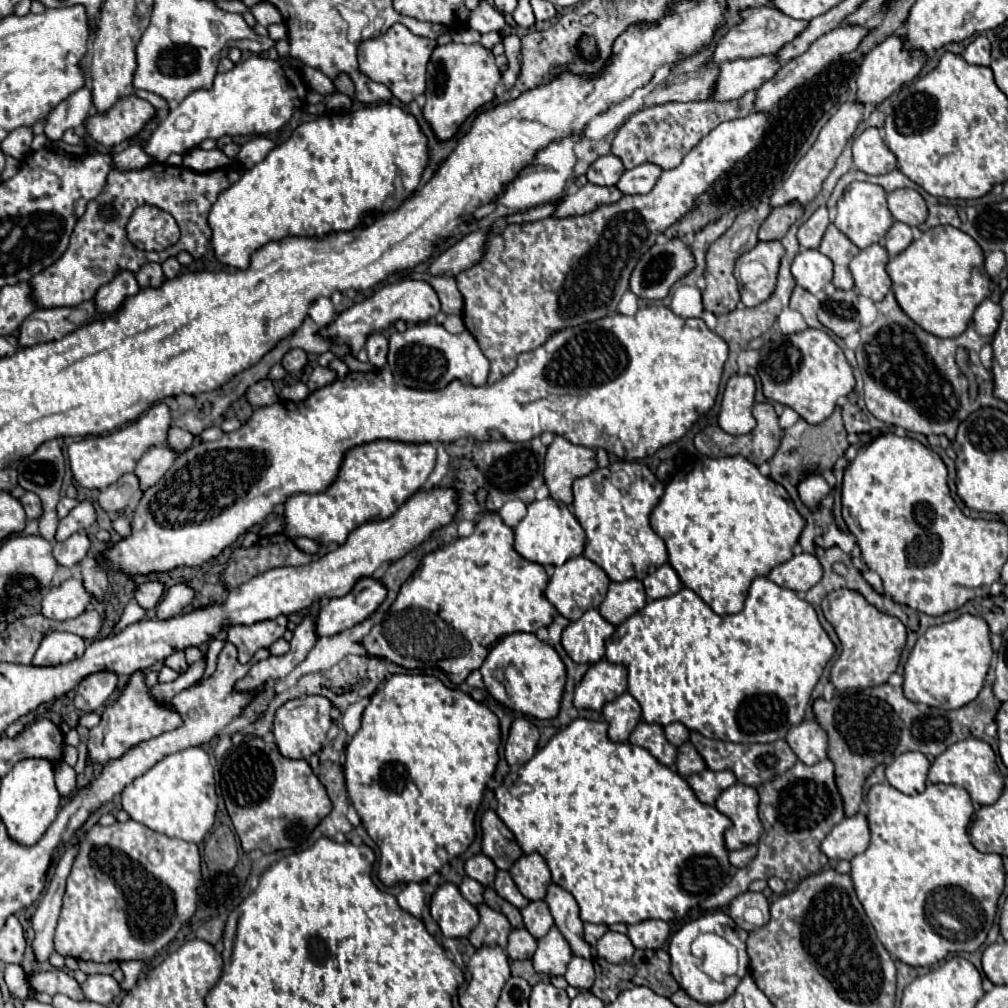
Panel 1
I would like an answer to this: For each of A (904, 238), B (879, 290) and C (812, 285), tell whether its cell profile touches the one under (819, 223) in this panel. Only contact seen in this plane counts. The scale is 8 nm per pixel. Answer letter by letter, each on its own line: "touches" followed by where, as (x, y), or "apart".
A: apart
B: apart
C: touches (809, 248)

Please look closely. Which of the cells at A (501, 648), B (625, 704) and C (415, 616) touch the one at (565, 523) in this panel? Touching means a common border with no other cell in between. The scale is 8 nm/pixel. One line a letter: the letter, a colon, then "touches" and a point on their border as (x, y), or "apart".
A: apart
B: apart
C: touches (520, 554)

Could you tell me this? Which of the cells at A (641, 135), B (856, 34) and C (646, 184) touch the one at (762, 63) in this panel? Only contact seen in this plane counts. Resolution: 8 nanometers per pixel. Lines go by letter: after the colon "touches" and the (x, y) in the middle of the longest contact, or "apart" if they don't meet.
A: touches (731, 100)
B: touches (770, 78)
C: apart

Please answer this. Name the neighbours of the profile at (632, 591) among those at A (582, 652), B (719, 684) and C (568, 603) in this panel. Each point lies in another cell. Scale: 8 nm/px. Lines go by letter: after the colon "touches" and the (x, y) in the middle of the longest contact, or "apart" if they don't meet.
A: touches (605, 618)
B: touches (632, 614)
C: touches (604, 596)

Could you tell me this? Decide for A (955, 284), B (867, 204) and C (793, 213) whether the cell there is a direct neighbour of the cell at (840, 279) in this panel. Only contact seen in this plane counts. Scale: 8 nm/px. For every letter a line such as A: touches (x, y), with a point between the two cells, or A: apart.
A: apart
B: touches (846, 236)
C: apart

